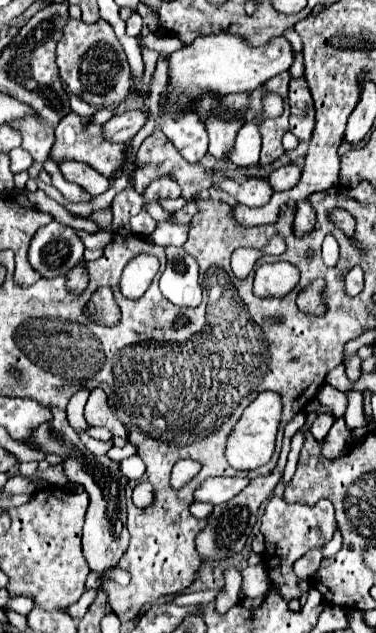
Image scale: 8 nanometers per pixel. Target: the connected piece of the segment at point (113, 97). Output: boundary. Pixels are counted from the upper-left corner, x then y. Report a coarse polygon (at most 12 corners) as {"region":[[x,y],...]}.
{"region":[[67,20],[55,62],[71,92],[113,108],[131,88],[105,20]]}

